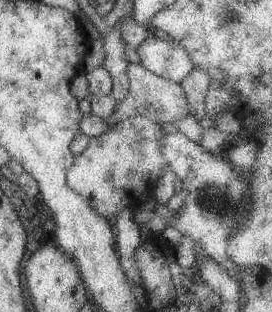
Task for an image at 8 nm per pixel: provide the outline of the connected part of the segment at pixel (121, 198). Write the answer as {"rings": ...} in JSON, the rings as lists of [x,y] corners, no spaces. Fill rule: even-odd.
{"rings":[[[135,116],[111,125],[97,137],[89,138],[88,145],[74,155],[74,163],[67,170],[69,189],[79,193],[103,217],[137,207],[143,197],[153,197],[155,181],[168,165],[160,144],[167,130],[157,122]]]}

